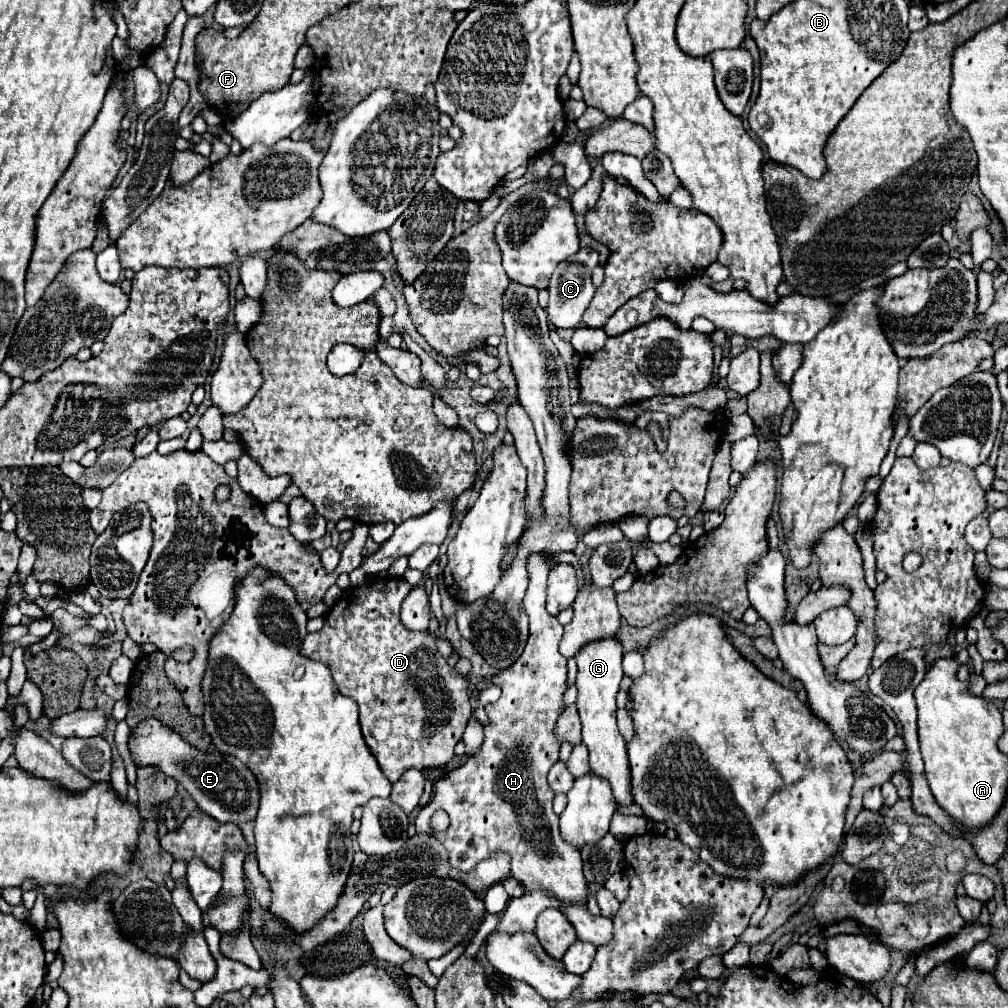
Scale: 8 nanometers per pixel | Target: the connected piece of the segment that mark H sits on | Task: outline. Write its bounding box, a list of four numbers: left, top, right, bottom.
[416,554,586,902]

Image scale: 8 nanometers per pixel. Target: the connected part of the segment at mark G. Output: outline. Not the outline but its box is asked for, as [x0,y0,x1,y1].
[576,638,630,806]

